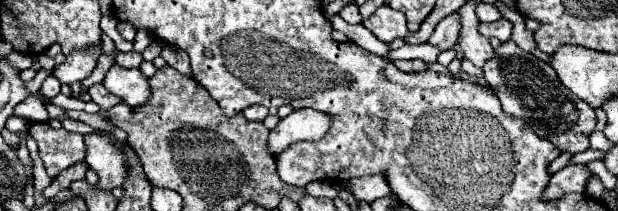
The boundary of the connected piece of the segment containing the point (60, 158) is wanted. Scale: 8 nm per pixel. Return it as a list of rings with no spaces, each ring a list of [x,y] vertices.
[[[30,123],[30,137],[38,143],[48,175],[60,175],[70,165],[84,159],[84,137],[66,129],[52,129],[48,123]]]

